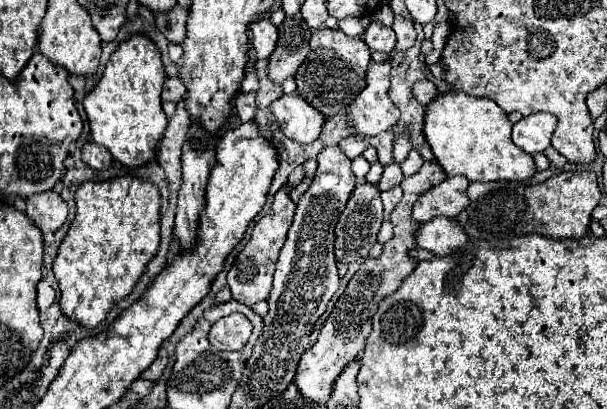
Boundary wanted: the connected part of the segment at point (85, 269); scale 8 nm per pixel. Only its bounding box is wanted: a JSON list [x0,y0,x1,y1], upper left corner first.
[53,177,159,329]

